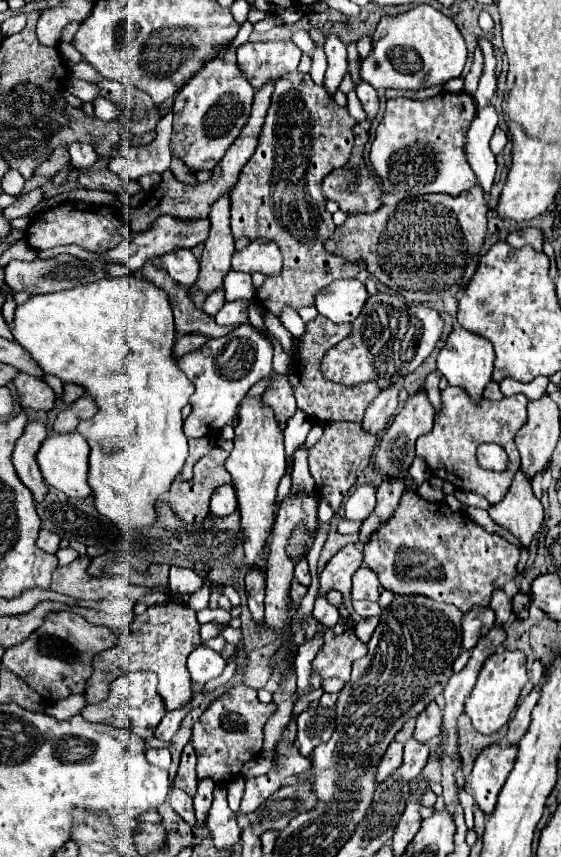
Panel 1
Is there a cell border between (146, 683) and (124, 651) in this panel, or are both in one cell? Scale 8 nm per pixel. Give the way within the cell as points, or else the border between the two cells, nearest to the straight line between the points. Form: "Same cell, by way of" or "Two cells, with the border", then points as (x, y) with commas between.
Two cells, with the border (107, 696), (109, 686), (118, 677), (138, 671), (154, 672), (154, 675), (158, 676), (159, 694), (162, 696), (165, 708), (168, 711)

